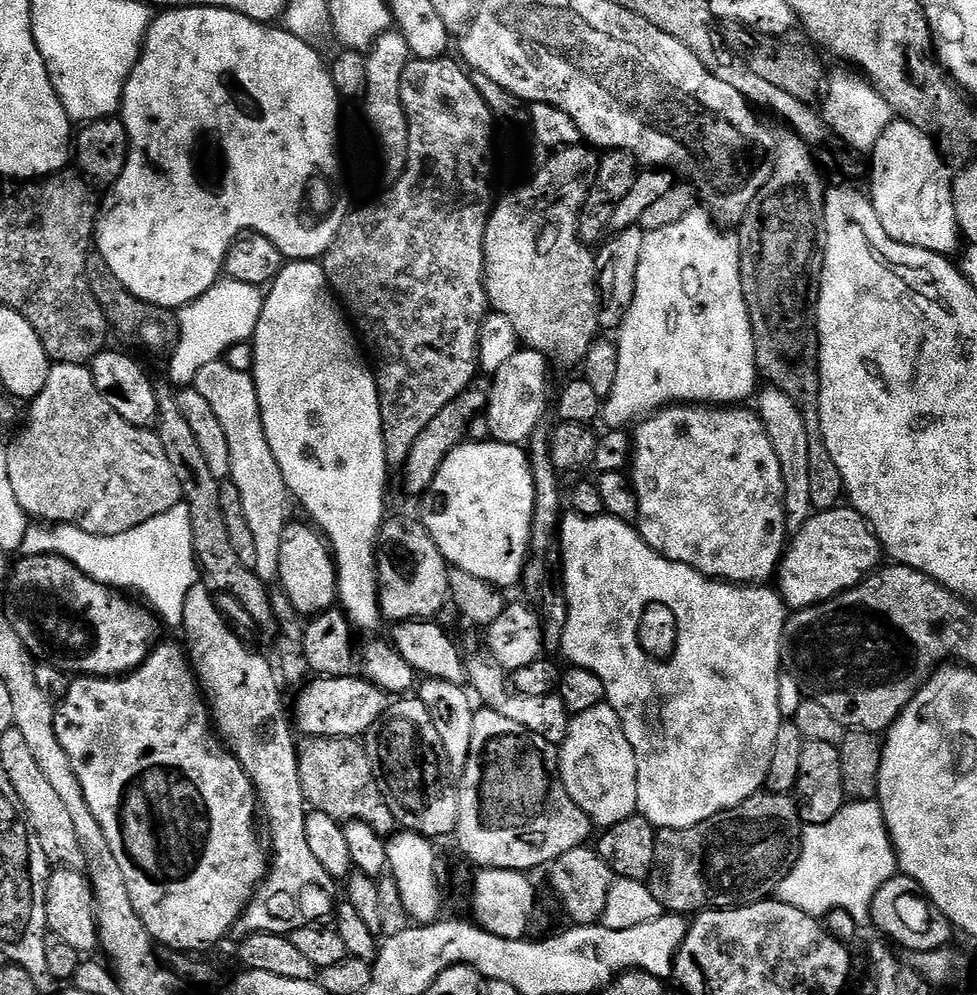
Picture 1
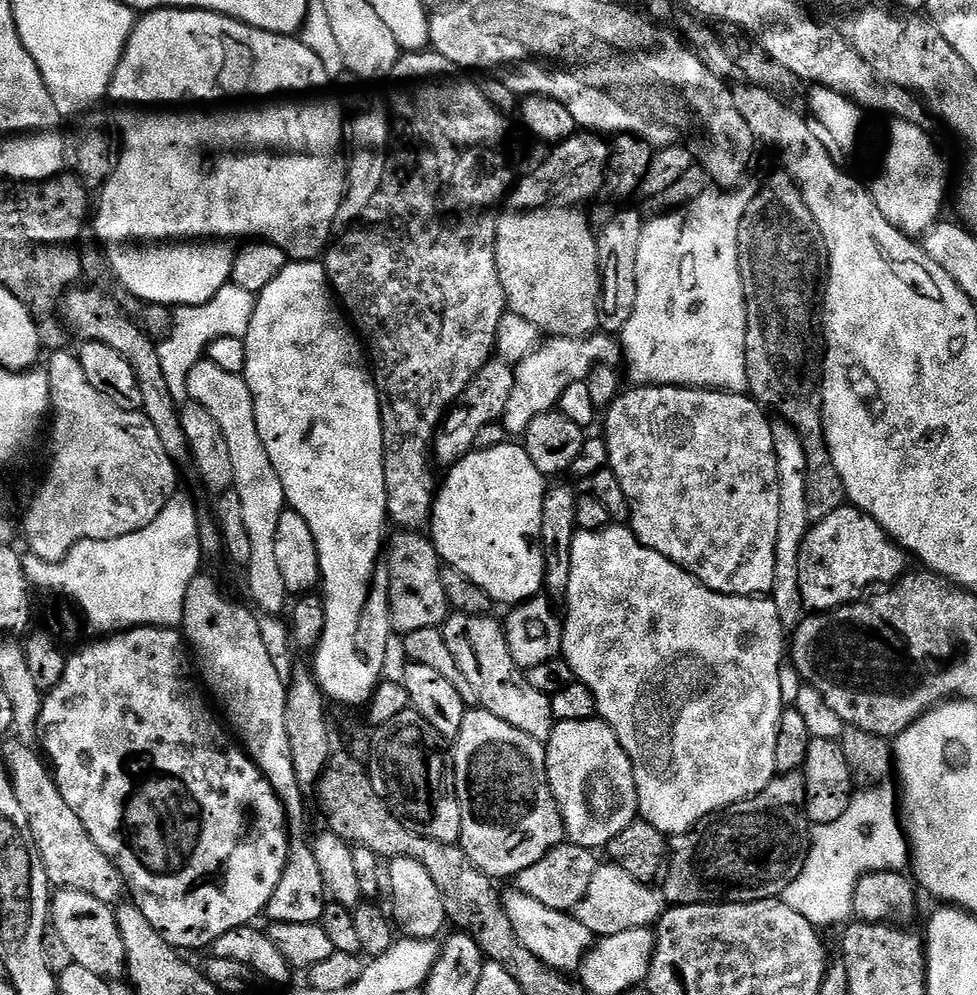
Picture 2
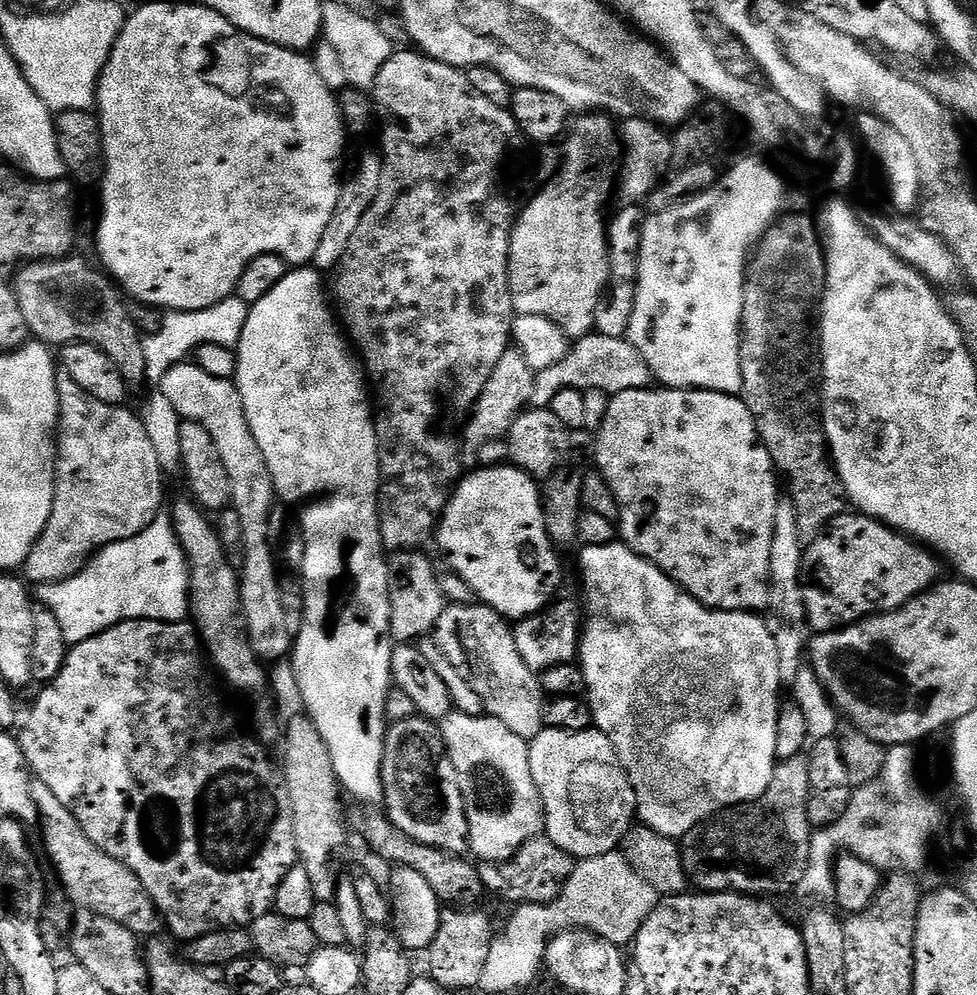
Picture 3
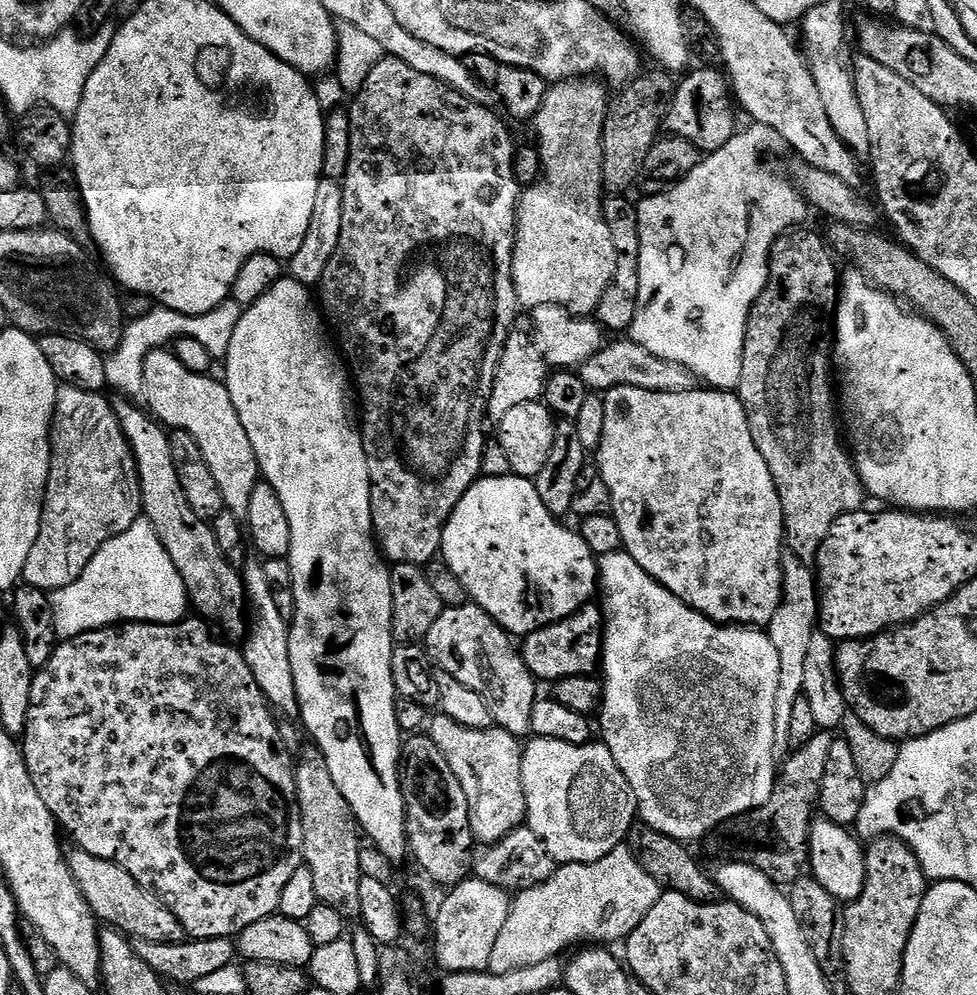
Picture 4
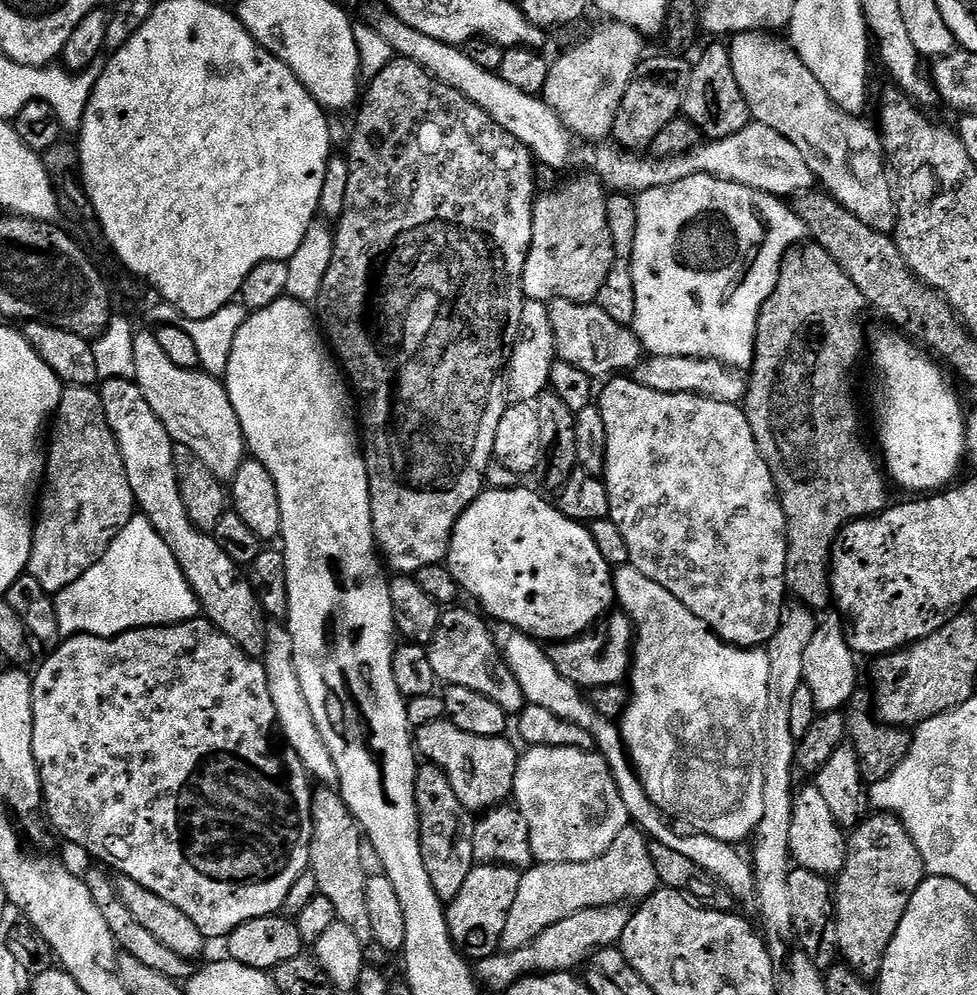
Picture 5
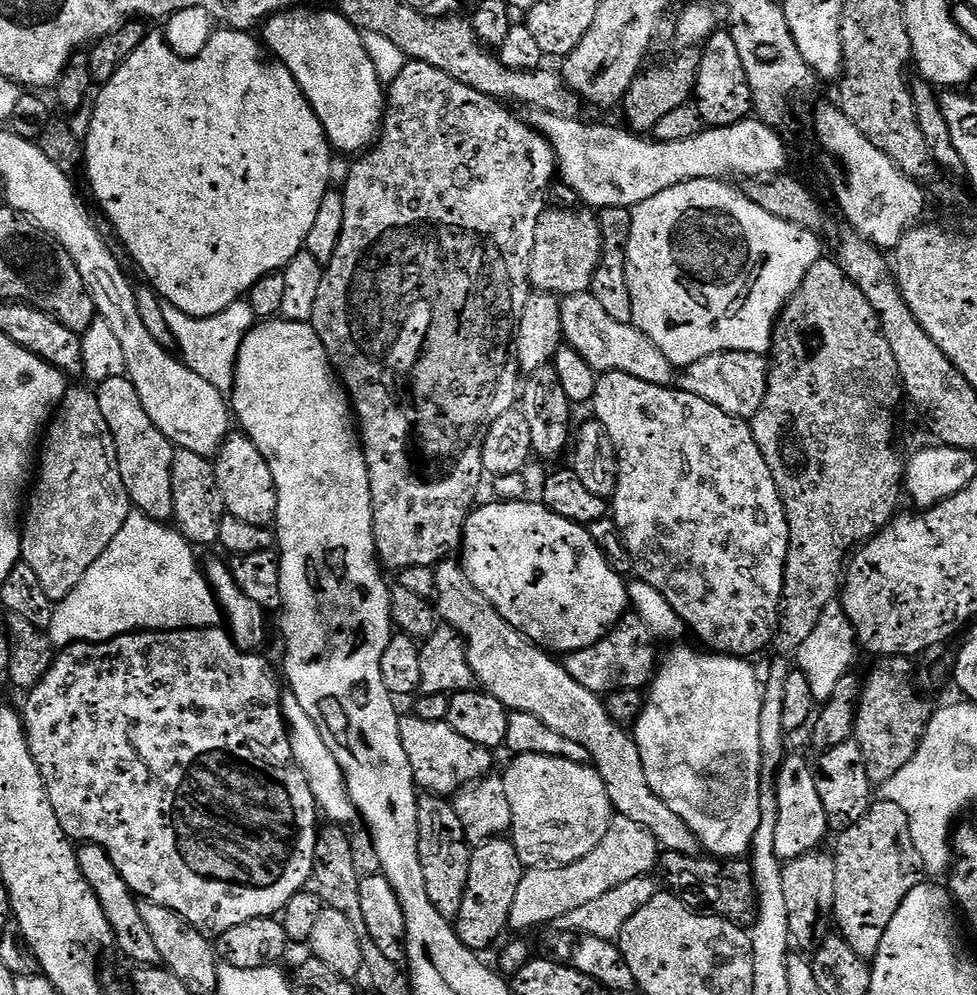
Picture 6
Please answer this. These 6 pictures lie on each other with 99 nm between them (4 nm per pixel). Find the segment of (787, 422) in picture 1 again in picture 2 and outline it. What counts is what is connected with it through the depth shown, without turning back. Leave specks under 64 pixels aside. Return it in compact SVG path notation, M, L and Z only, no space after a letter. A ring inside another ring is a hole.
M776 422L772 425L774 454L778 458L778 546L774 550L774 586L770 599L778 606L778 618L786 630L794 630L806 615L802 594L798 586L798 554L810 527L806 510L806 486L808 485L808 463L802 440L790 425Z

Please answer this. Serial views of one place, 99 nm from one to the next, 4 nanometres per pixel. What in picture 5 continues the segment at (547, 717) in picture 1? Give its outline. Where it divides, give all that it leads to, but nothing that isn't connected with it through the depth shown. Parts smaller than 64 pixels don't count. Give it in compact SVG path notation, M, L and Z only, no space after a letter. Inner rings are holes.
M449 607L441 615L440 625L428 648L430 666L434 666L437 681L445 685L466 686L466 690L474 690L486 699L498 702L498 706L502 706L506 713L520 713L526 703L522 686L518 686L514 674L504 661L504 653L496 645L489 621L479 611L467 612L460 607Z

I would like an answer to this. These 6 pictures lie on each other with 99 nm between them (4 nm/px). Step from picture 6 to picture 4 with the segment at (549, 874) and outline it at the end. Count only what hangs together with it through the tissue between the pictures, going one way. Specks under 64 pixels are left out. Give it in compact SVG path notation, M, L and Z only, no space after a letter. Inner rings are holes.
M627 846L610 850L610 854L606 854L606 858L602 858L598 862L590 862L589 864L561 864L553 871L552 875L549 876L547 880L543 880L540 884L536 884L532 888L525 888L515 893L510 914L506 918L504 925L502 925L502 931L498 934L494 951L490 953L488 971L494 974L506 974L510 970L522 970L522 966L532 966L534 962L544 962L559 957L561 955L560 951L562 951L567 944L574 943L575 940L584 940L580 942L608 942L604 940L627 941L630 933L638 926L638 922L642 922L642 918L646 918L646 914L650 914L650 906L654 906L654 902L658 902L660 895L662 895L660 883L654 878L650 878L650 874L646 874L644 867L638 863L636 856Z

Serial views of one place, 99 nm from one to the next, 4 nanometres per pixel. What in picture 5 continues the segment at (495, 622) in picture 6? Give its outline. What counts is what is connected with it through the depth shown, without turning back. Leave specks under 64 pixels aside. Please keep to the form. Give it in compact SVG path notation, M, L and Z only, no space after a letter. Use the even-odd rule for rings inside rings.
M502 623L495 625L494 635L496 645L504 653L504 661L514 674L518 686L522 686L522 694L527 703L542 706L553 714L558 714L558 718L566 718L566 722L574 722L582 726L582 730L590 730L596 743L596 751L610 766L612 777L618 786L618 794L626 805L629 821L655 843L670 846L670 850L675 850L678 854L686 854L690 862L702 866L702 870L711 874L736 901L751 901L756 894L756 869L753 868L751 859L745 853L743 856L737 845L727 844L726 841L714 838L705 832L690 830L687 824L665 816L658 806L654 806L654 802L650 802L650 794L646 794L638 778L620 733L619 723L602 718L602 714L594 710L591 699L576 685L562 678L558 670L554 670L554 662L550 662L547 651L532 637L519 632L514 626Z

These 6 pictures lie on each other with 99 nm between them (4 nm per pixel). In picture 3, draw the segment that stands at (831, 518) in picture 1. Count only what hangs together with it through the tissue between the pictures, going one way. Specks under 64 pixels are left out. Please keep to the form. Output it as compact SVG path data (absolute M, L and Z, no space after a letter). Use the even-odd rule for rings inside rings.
M841 514L807 545L804 554L804 601L809 625L817 633L833 632L877 612L891 612L937 583L941 561L925 545L873 516Z

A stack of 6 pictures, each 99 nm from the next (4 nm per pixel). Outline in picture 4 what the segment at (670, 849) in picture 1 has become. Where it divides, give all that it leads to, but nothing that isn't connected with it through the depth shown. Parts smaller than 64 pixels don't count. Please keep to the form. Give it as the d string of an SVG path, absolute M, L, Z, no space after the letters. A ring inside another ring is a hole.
M816 731L806 746L795 749L785 764L783 761L770 802L748 813L746 818L718 825L711 833L710 841L721 861L740 860L762 870L762 874L781 886L791 885L792 881L800 879L808 864L808 834L818 808L822 774L826 774L826 761L830 758L833 739L831 731Z

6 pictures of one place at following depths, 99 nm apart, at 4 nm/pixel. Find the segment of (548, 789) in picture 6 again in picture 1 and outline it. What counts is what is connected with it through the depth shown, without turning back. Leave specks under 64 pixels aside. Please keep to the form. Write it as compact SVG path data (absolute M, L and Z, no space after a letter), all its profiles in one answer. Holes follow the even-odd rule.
M608 703L594 706L594 710L575 713L569 719L568 733L564 743L559 745L558 751L562 782L572 801L592 819L592 823L597 829L609 828L626 818L637 815L638 766L634 758L634 750L622 730L622 722L618 718L618 714Z

